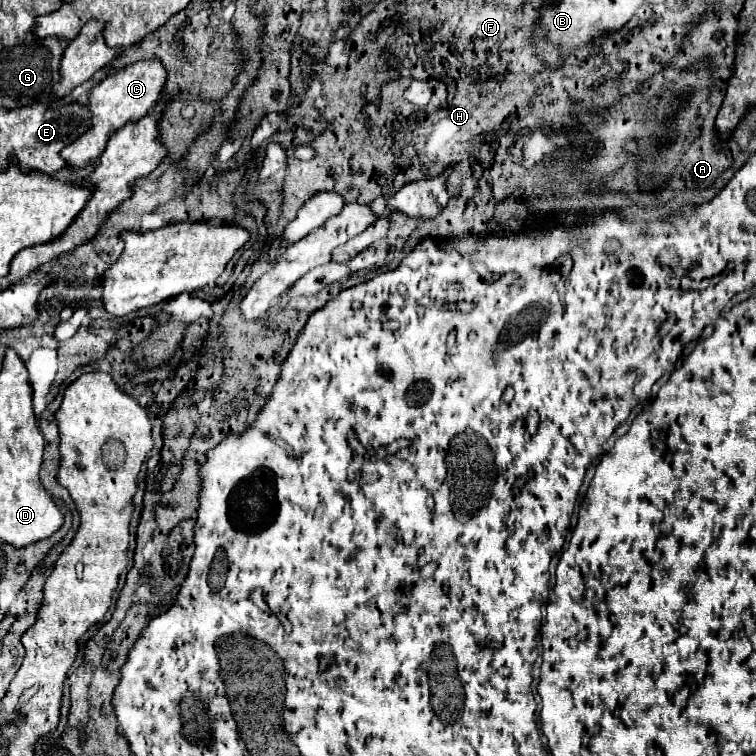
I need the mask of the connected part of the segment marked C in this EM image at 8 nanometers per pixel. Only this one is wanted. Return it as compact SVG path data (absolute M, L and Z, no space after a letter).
M141 60L135 62L111 76L107 76L103 82L99 82L93 90L91 96L85 104L85 108L91 112L91 126L87 128L85 134L81 134L75 142L71 142L63 152L61 158L65 158L69 170L83 170L87 168L93 160L97 160L105 146L107 138L115 134L115 130L123 128L127 122L135 122L135 118L143 118L147 110L161 98L161 90L165 84L165 70L159 60Z

